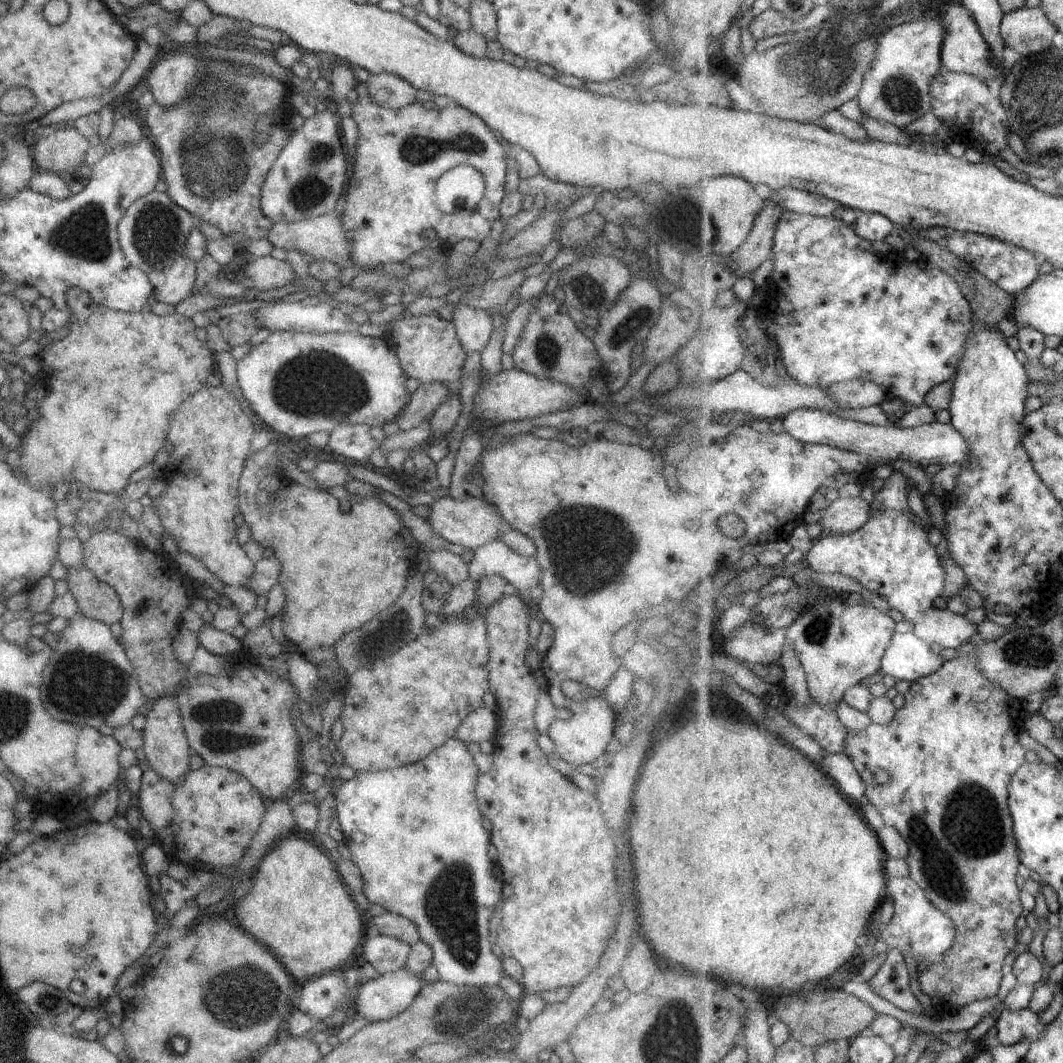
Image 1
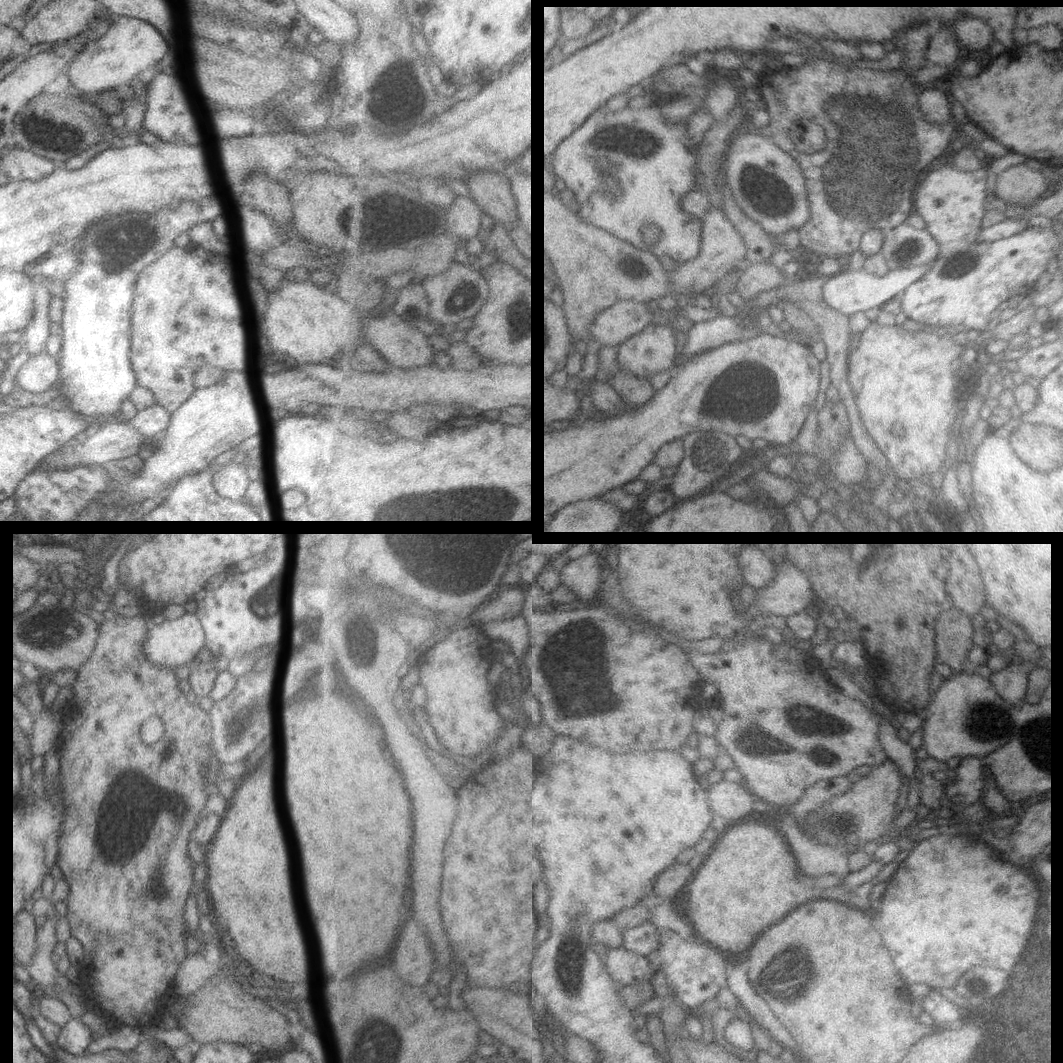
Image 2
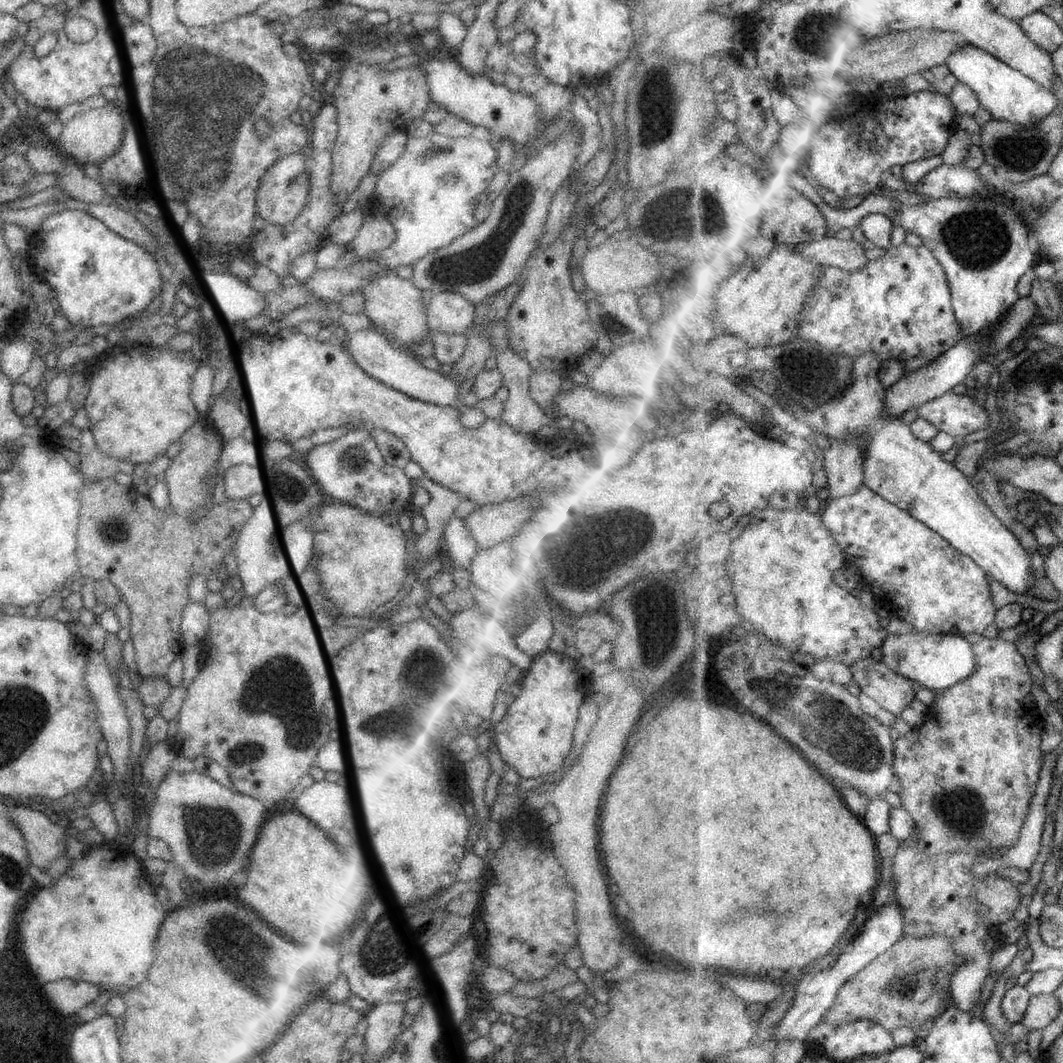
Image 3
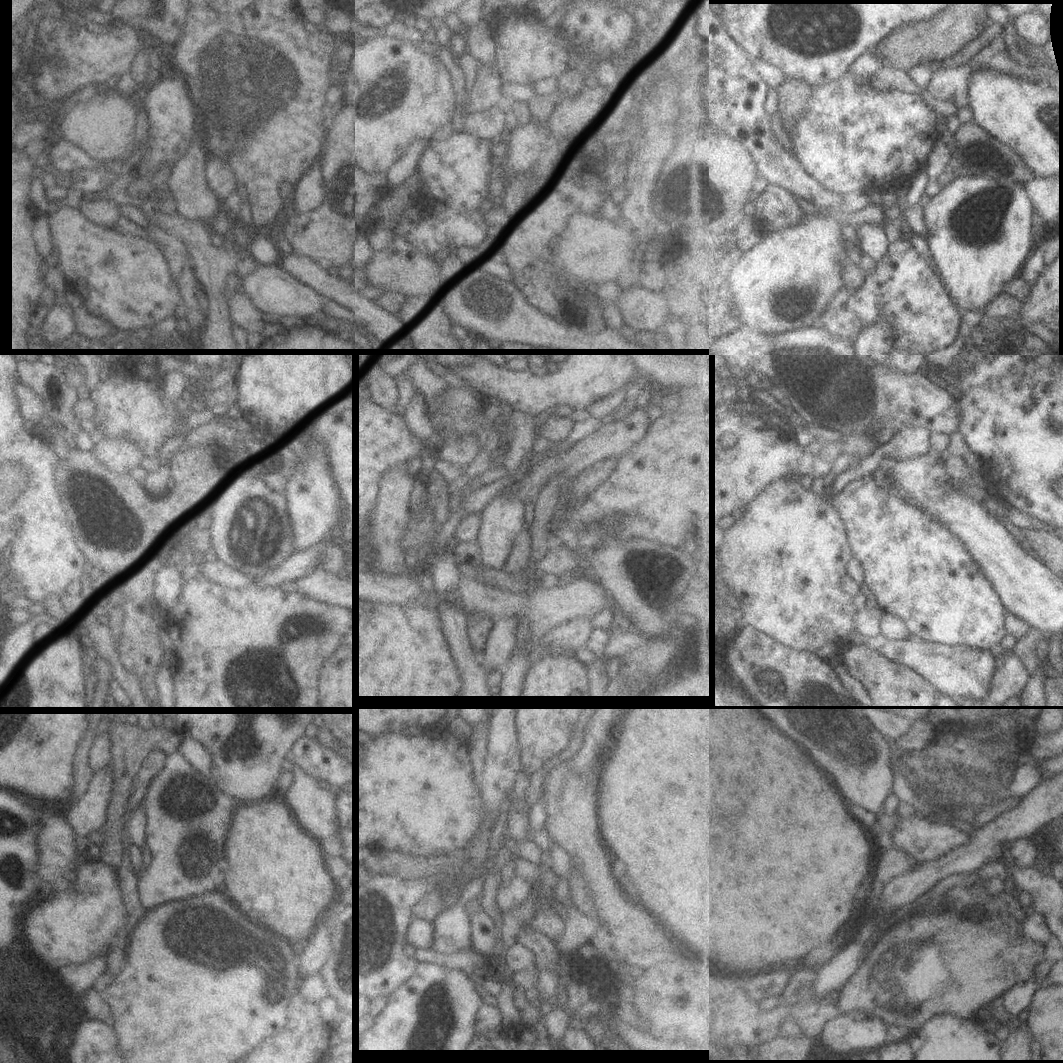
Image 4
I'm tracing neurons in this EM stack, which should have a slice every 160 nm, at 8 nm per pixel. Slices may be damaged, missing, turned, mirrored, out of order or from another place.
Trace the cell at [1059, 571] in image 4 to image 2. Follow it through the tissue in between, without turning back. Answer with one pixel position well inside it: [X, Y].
[18, 571]

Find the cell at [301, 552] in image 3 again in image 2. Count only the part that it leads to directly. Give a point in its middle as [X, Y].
[756, 569]

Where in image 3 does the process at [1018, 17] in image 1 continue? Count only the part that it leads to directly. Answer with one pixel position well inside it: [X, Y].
[1044, 31]

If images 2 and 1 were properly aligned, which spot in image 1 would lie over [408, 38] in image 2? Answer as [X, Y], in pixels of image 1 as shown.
[661, 29]

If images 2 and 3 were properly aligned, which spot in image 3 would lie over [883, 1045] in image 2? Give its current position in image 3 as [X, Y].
[157, 1062]

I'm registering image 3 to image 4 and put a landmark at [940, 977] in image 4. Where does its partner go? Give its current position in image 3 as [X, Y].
[937, 978]

